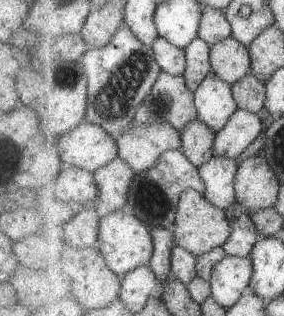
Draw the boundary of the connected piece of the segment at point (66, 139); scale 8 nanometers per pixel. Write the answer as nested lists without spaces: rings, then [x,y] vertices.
[[[85,122],[58,137],[58,151],[67,166],[94,172],[118,156],[118,139],[99,124]]]

